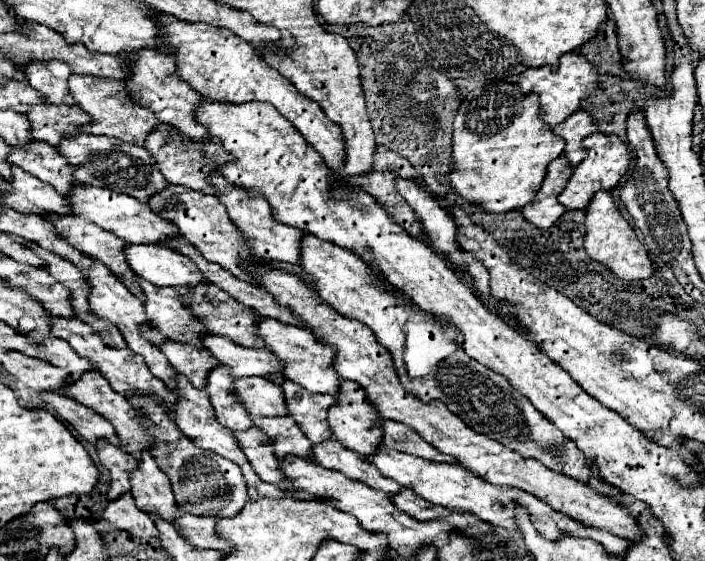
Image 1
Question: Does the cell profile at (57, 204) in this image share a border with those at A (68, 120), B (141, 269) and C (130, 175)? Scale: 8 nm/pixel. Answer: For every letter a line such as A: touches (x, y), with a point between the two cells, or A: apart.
A: apart
B: apart
C: apart

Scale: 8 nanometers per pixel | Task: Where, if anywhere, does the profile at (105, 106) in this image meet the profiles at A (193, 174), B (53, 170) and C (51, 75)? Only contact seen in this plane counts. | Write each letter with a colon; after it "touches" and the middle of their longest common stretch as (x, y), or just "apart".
A: touches (150, 133)
B: apart
C: touches (70, 91)

